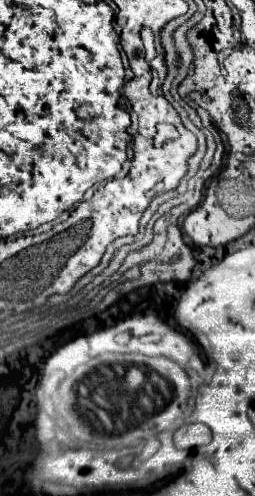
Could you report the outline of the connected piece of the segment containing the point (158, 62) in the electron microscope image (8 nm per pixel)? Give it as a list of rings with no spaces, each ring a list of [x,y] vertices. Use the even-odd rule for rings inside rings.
[[[156,39],[158,54],[152,59],[152,68],[158,73],[159,79],[162,82],[166,75],[167,69],[164,63],[164,50],[160,45],[159,39]]]

